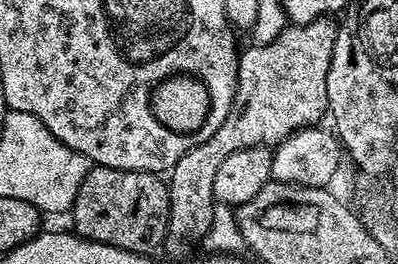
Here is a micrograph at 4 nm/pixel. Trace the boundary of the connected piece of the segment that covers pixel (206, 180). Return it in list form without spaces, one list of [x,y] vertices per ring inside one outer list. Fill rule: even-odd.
[[[322,18],[306,24],[290,23],[274,40],[266,44],[257,44],[240,53],[237,58],[237,89],[231,110],[219,130],[211,138],[207,138],[199,146],[187,150],[179,162],[167,176],[169,190],[169,231],[168,235],[177,240],[204,241],[209,233],[215,194],[215,174],[219,166],[223,166],[223,158],[235,154],[243,148],[256,146],[276,146],[286,140],[292,132],[318,123],[322,115],[326,115],[327,102],[327,70],[331,66],[331,50],[335,50],[337,24],[332,19]]]

